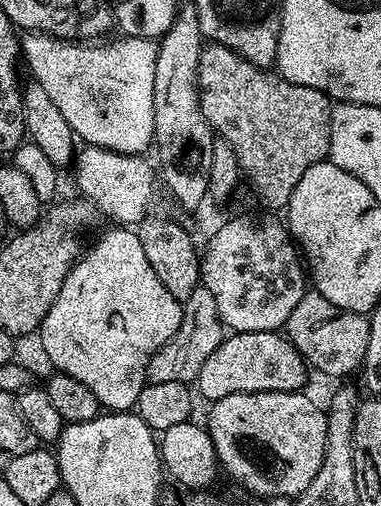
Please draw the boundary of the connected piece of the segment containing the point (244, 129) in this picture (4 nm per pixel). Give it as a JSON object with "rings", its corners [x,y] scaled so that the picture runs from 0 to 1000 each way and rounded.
{"rings":[[[546,85],[528,95],[514,170],[525,174],[525,217],[543,235],[559,265],[604,283],[633,336],[661,356],[682,389],[714,413],[743,415],[782,354],[803,346],[824,322],[861,310],[866,291],[866,227],[871,208],[853,184],[824,172],[793,172],[745,158],[714,140],[696,140],[612,105],[588,89]]]}

